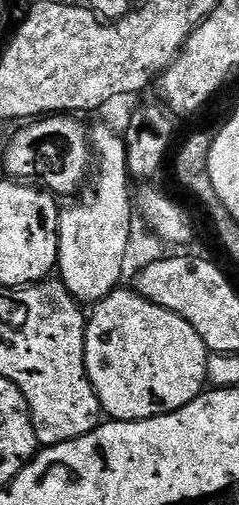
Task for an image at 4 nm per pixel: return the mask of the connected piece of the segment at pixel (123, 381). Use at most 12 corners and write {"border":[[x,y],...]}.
{"border":[[116,289],[87,319],[104,416],[171,415],[208,386],[197,329]]}

